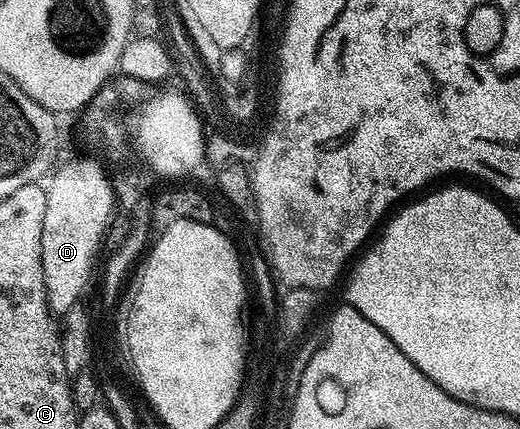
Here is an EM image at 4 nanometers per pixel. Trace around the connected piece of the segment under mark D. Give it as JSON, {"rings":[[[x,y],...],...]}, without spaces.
{"rings":[[[79,156],[62,164],[63,161],[46,181],[45,222],[41,225],[41,266],[47,305],[59,318],[80,303],[83,291],[90,286],[95,255],[103,244],[111,211],[117,208],[115,190],[111,187],[108,169],[102,163],[99,165],[87,156]]]}

